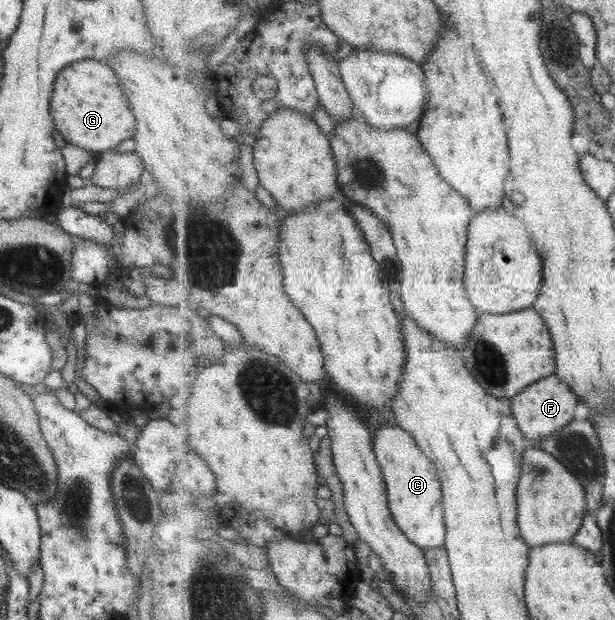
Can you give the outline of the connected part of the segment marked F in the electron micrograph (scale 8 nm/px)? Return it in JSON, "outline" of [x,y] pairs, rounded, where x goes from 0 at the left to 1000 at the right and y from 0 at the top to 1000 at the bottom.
{"outline":[[[902,602],[850,626],[841,639],[833,640],[831,647],[842,687],[855,700],[863,719],[875,721],[885,708],[915,692],[935,676],[935,656],[941,652],[941,640],[928,623]]]}

